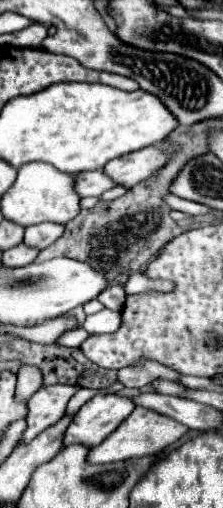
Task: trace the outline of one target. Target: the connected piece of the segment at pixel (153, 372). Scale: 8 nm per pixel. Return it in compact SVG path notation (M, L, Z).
M139 359L133 365L127 365L125 369L119 371L119 381L125 387L145 387L155 379L171 379L171 381L179 381L181 373L173 371L171 367L153 361L153 359Z

